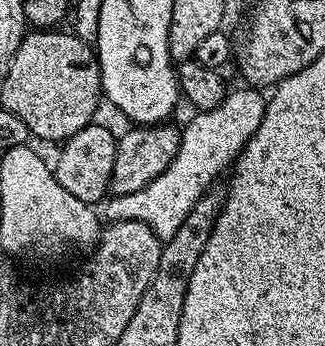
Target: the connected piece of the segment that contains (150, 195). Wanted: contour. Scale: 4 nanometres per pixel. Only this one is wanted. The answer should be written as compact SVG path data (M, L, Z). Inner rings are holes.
M258 88L241 89L231 89L216 108L197 111L193 115L195 118L181 127L180 148L168 168L138 192L111 197L105 203L107 219L110 222L142 222L160 240L176 236L196 200L200 200L200 196L211 189L213 181L231 167L256 128L260 128L260 120L264 120L267 95Z

